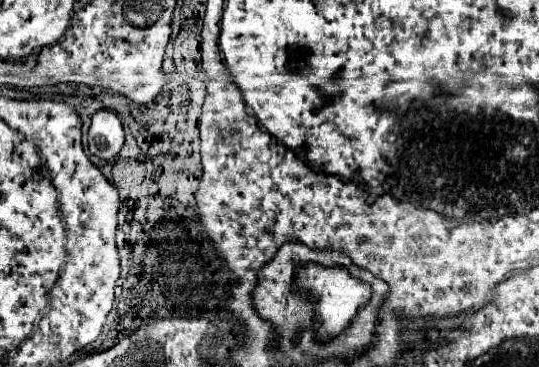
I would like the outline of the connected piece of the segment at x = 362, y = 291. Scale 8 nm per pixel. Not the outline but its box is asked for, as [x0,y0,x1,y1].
[297,265,371,341]

